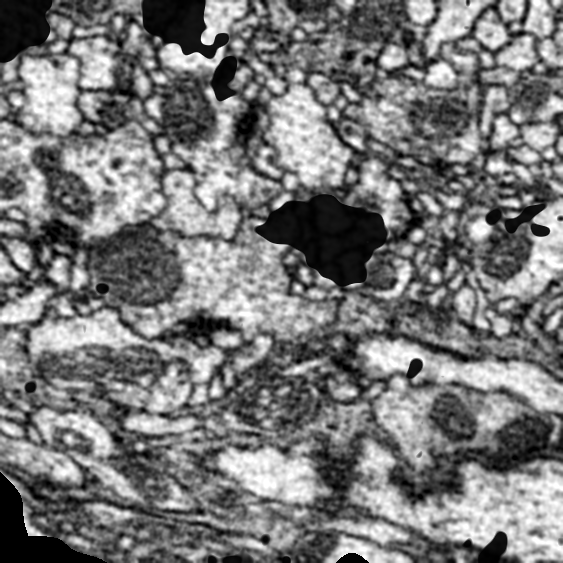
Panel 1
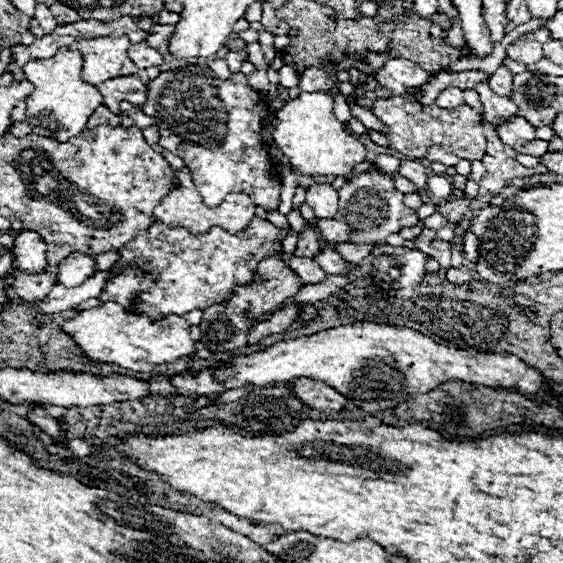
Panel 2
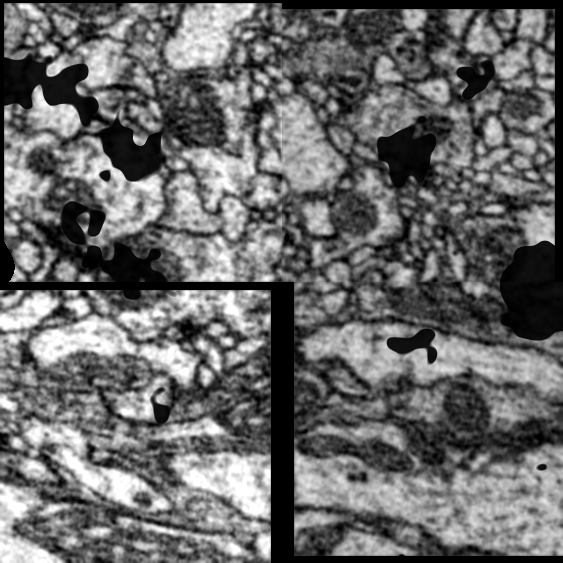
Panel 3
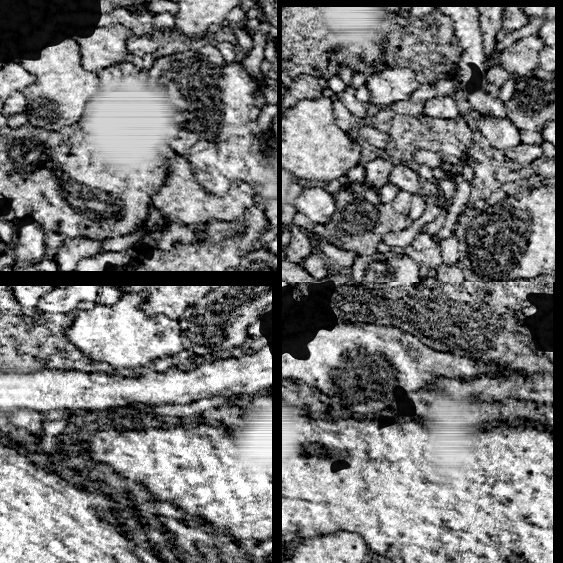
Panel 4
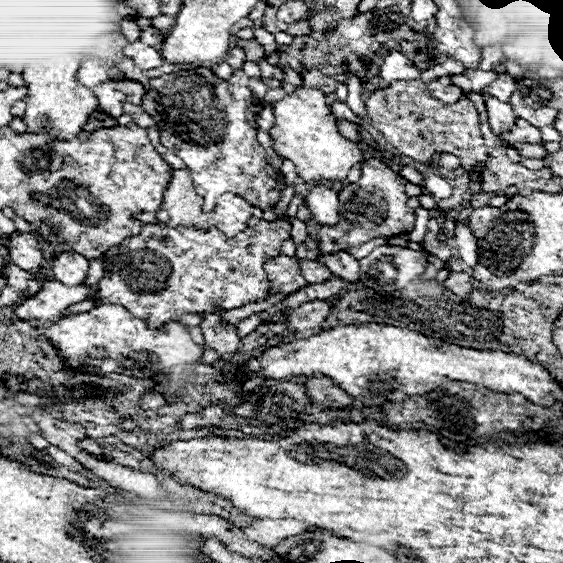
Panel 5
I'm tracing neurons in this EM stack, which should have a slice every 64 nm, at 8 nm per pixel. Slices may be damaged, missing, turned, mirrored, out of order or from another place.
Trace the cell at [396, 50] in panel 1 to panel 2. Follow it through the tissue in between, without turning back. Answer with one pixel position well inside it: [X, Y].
[399, 75]

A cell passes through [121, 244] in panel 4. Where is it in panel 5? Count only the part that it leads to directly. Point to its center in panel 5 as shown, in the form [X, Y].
[95, 271]

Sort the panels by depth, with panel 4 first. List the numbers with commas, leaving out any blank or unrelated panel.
4, 2, 5, 3, 1

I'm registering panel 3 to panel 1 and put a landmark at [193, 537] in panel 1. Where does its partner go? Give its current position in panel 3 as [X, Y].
[182, 545]

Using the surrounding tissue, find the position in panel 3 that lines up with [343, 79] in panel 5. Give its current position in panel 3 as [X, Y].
[335, 87]

